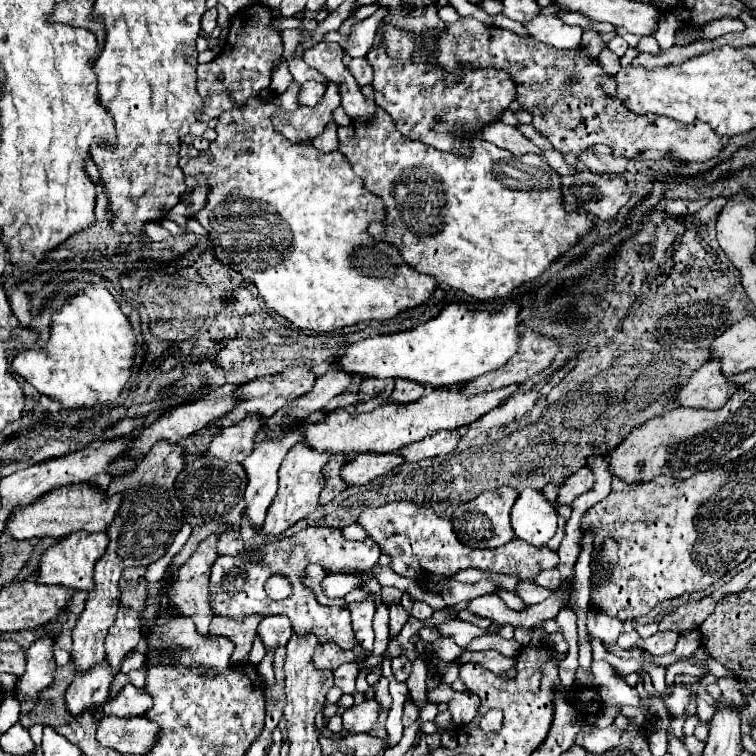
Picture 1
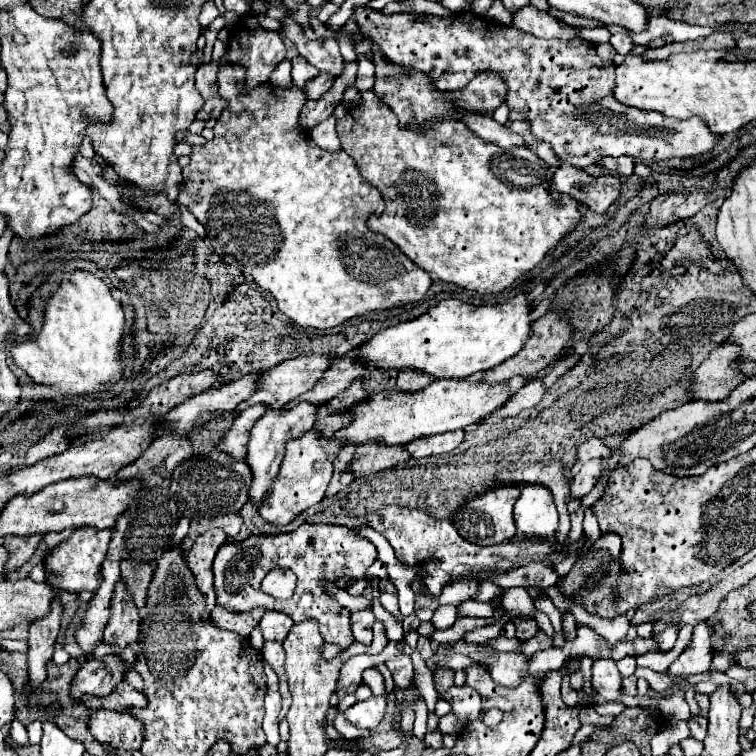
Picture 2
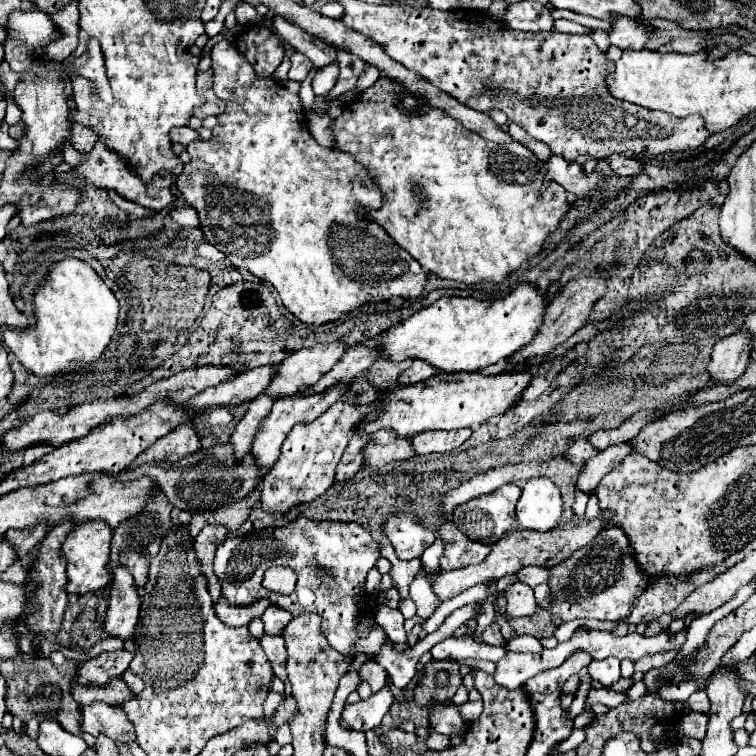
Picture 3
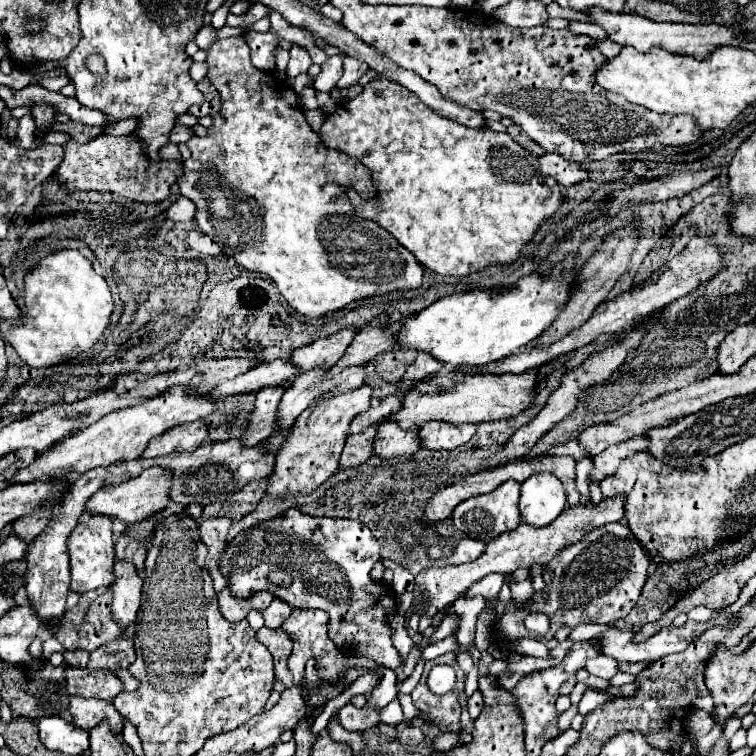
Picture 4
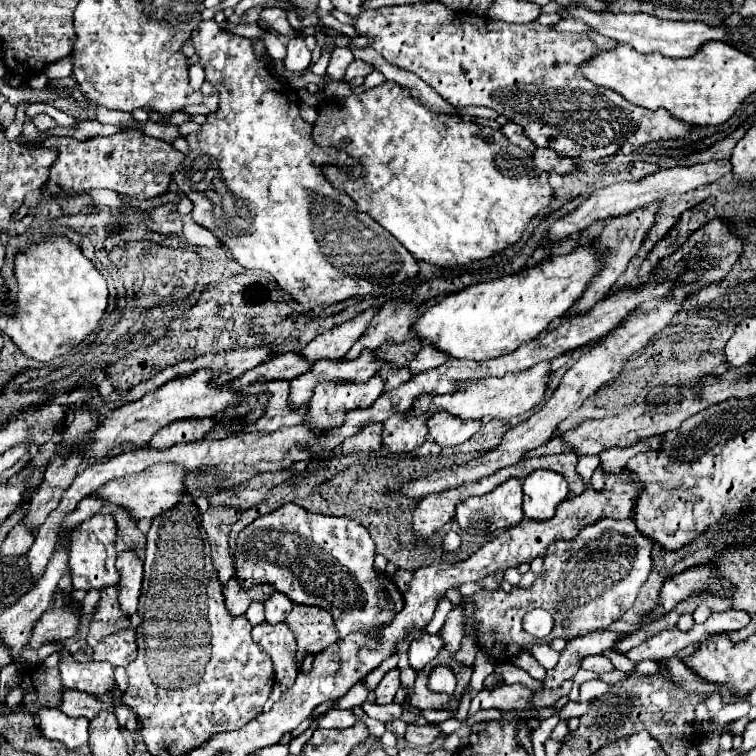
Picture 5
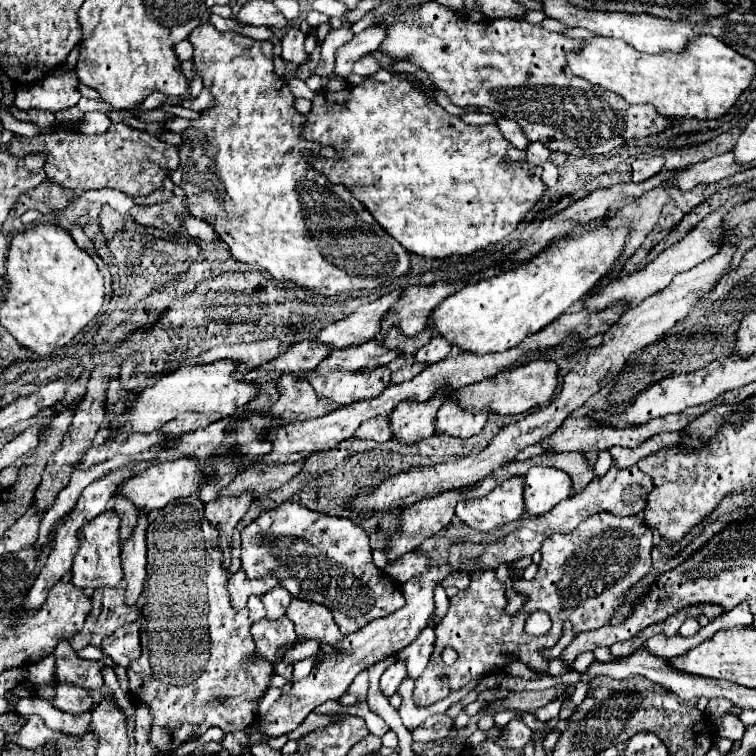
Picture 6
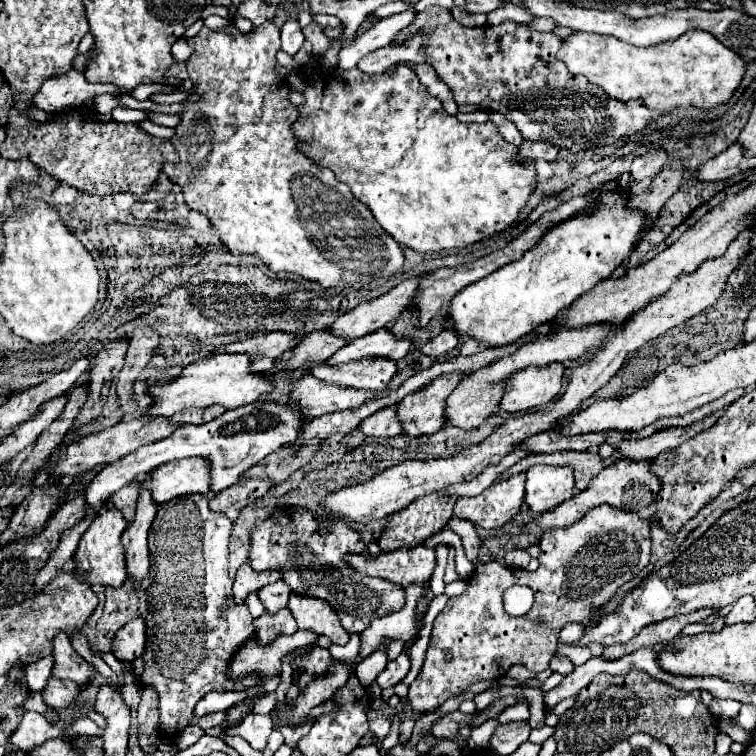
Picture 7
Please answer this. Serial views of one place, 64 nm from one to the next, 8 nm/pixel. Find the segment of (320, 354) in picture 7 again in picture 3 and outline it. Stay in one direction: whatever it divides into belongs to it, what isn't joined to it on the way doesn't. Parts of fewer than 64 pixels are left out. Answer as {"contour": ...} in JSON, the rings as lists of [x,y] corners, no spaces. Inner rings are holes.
{"contour":[[[266,364],[258,366],[246,372],[240,372],[232,380],[220,382],[216,388],[206,388],[204,392],[190,398],[184,406],[200,412],[204,408],[214,406],[228,406],[228,404],[240,404],[244,400],[254,400],[264,388],[268,388],[268,380],[272,380],[272,372],[276,372],[278,364]]]}

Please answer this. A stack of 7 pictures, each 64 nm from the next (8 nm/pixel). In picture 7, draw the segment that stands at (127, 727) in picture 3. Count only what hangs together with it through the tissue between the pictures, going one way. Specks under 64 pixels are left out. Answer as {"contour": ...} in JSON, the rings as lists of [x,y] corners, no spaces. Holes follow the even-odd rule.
{"contour":[[[54,676],[48,678],[46,686],[40,690],[44,704],[50,708],[66,708],[72,702],[80,700],[80,688],[78,684],[72,684],[72,680],[58,680]]]}

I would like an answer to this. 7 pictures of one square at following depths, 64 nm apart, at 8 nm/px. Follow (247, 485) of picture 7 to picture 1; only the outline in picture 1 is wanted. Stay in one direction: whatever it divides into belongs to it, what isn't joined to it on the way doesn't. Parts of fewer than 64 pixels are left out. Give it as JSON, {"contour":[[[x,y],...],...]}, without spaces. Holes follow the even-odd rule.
{"contour":[[[218,532],[210,534],[206,540],[202,540],[196,548],[196,552],[186,560],[186,564],[178,570],[178,578],[172,584],[172,592],[170,592],[170,604],[174,606],[172,610],[176,610],[178,614],[190,616],[196,622],[196,628],[200,634],[208,634],[208,626],[212,620],[212,604],[208,600],[208,576],[210,576],[210,568],[214,564],[214,560],[218,558],[216,552],[216,540],[218,540]]]}

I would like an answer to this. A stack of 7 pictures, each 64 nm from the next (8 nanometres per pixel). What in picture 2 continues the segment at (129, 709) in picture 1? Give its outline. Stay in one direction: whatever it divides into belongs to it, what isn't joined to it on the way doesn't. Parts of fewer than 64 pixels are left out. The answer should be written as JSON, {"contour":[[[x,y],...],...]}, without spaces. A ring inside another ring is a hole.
{"contour":[[[122,680],[114,692],[110,692],[104,698],[94,698],[94,696],[84,696],[82,700],[88,708],[108,708],[108,710],[118,710],[124,712],[128,706],[146,706],[146,698],[142,692],[134,690],[126,680]]]}

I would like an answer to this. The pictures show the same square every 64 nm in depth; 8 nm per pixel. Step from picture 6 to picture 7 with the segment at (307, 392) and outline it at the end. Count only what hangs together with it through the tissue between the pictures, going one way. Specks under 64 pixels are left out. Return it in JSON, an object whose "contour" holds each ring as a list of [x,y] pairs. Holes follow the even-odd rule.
{"contour":[[[314,376],[300,378],[290,392],[290,400],[298,400],[308,418],[356,408],[364,404],[364,400],[372,400],[376,396],[384,396],[384,392],[356,392],[356,388],[332,388],[332,384],[324,384]]]}

